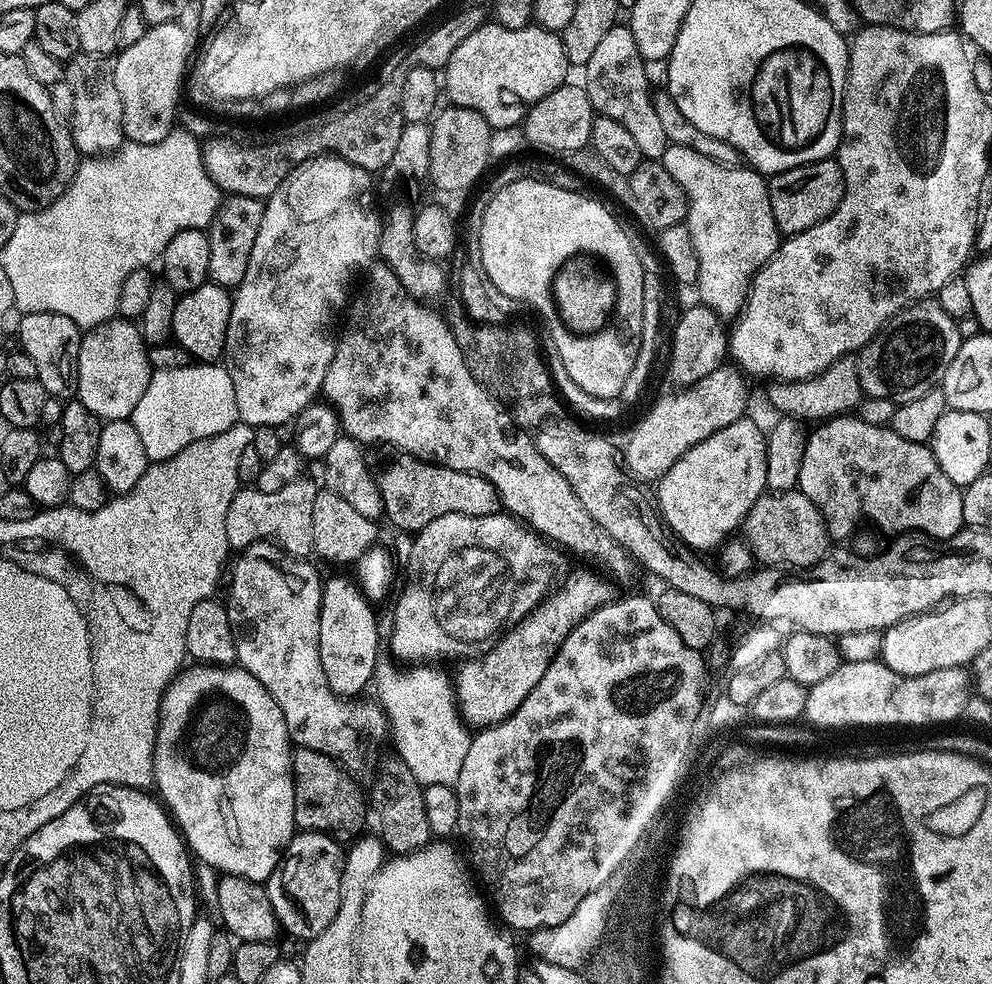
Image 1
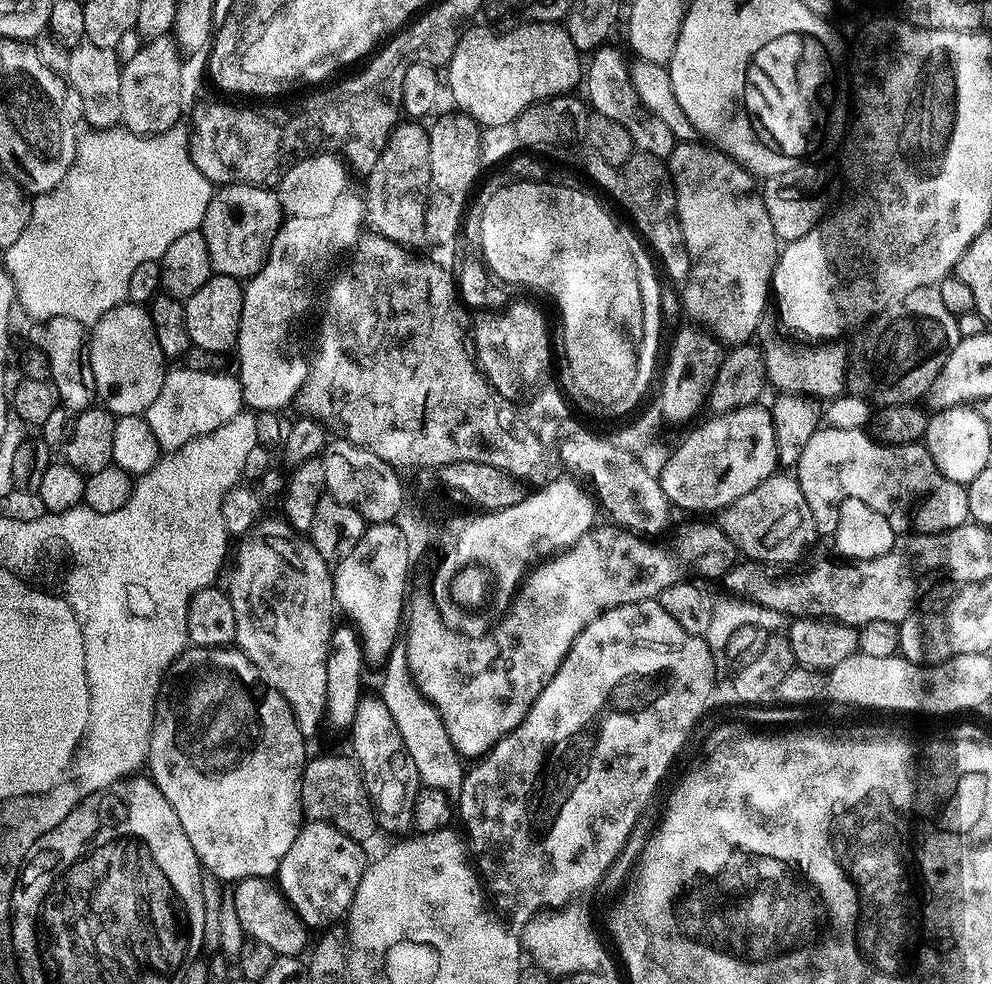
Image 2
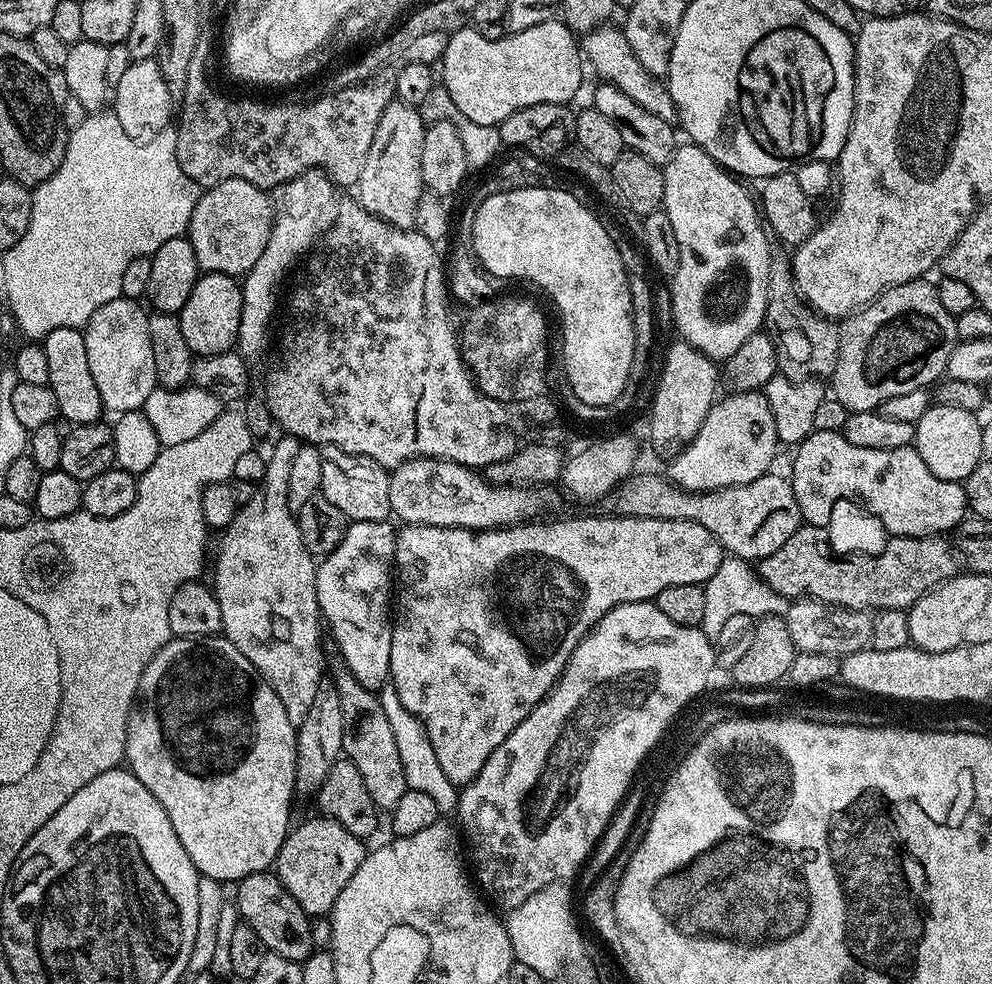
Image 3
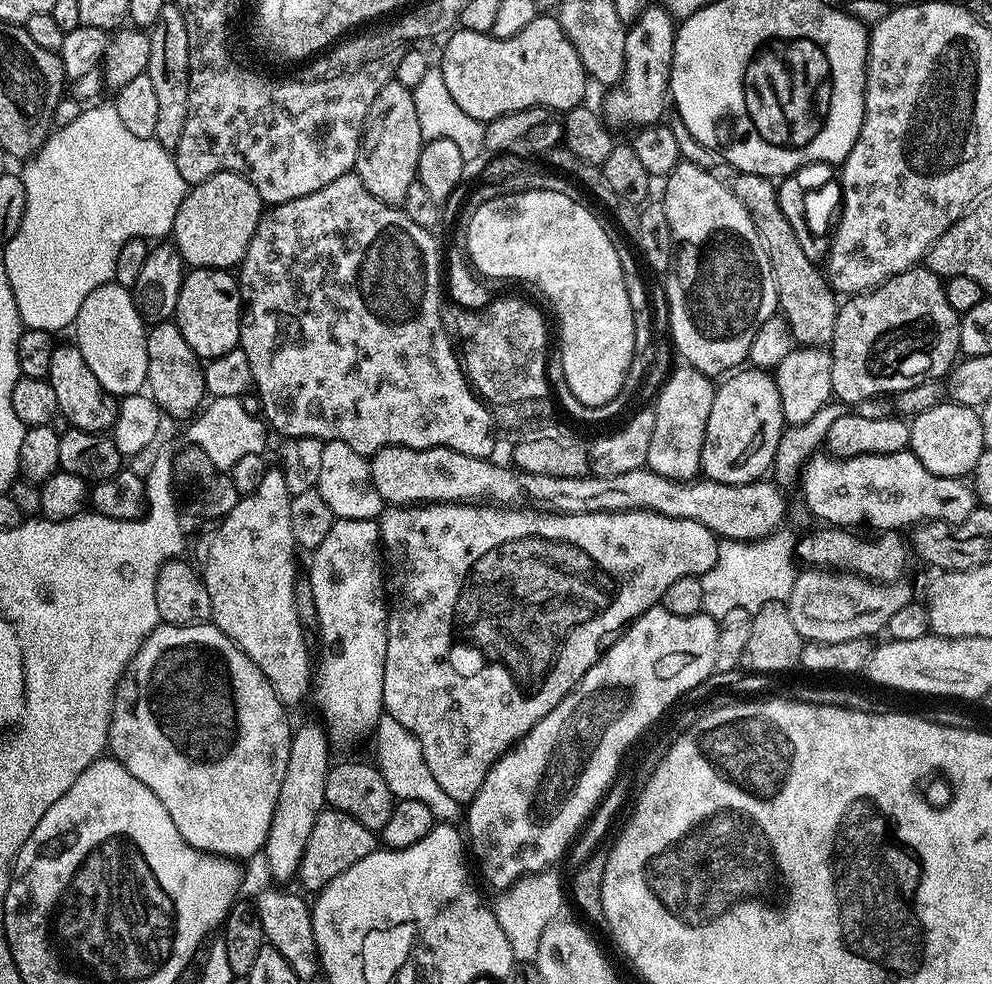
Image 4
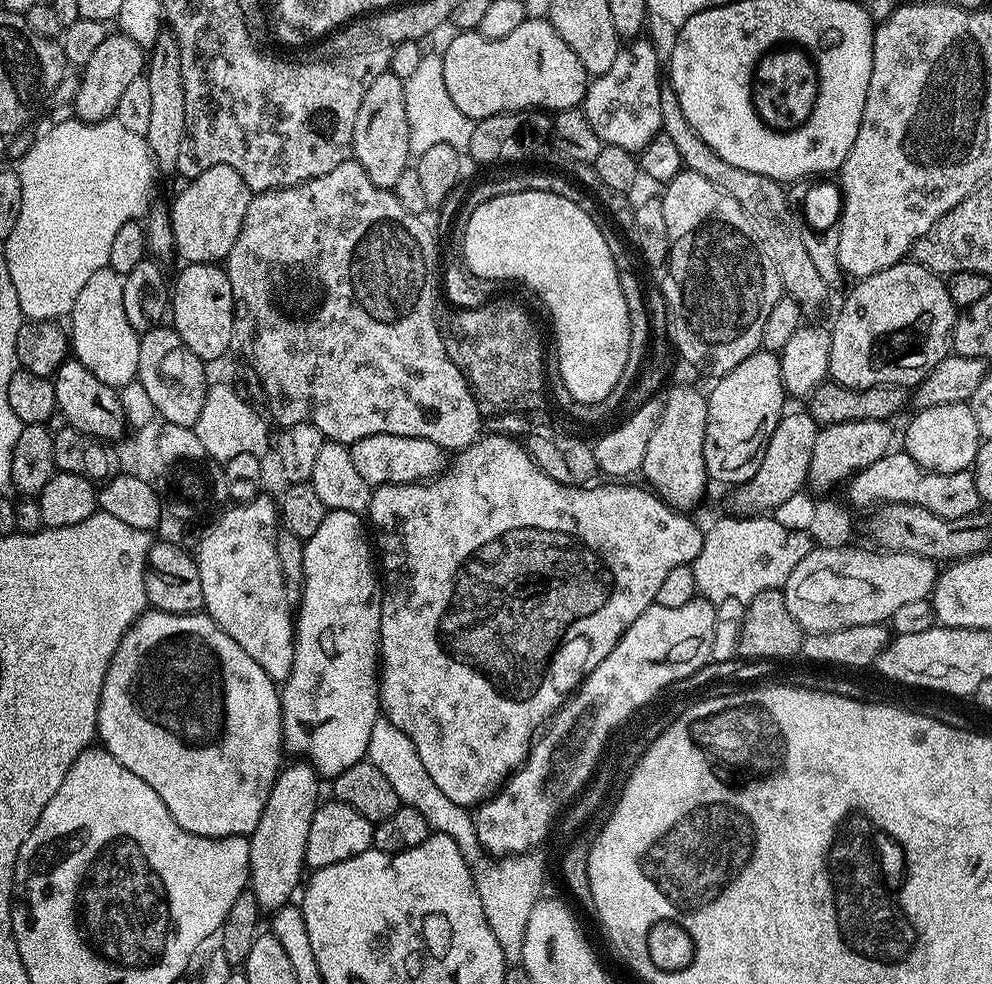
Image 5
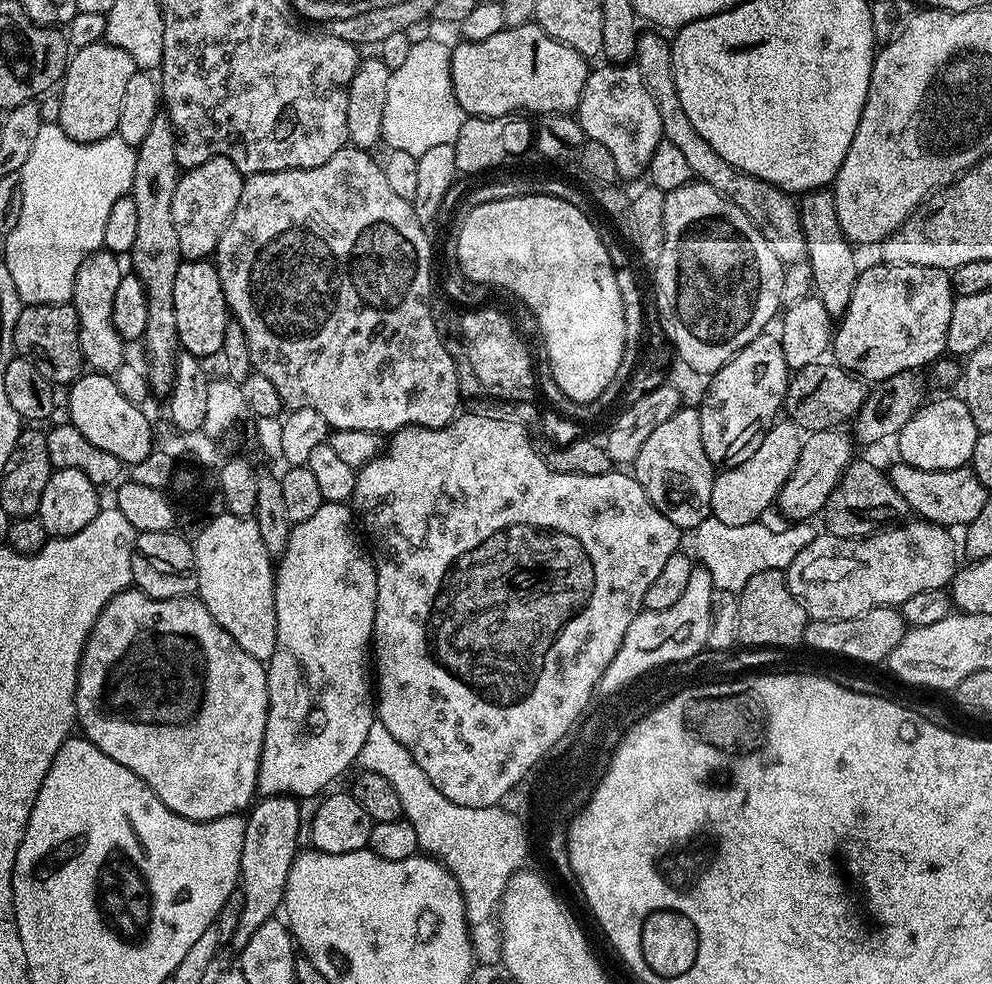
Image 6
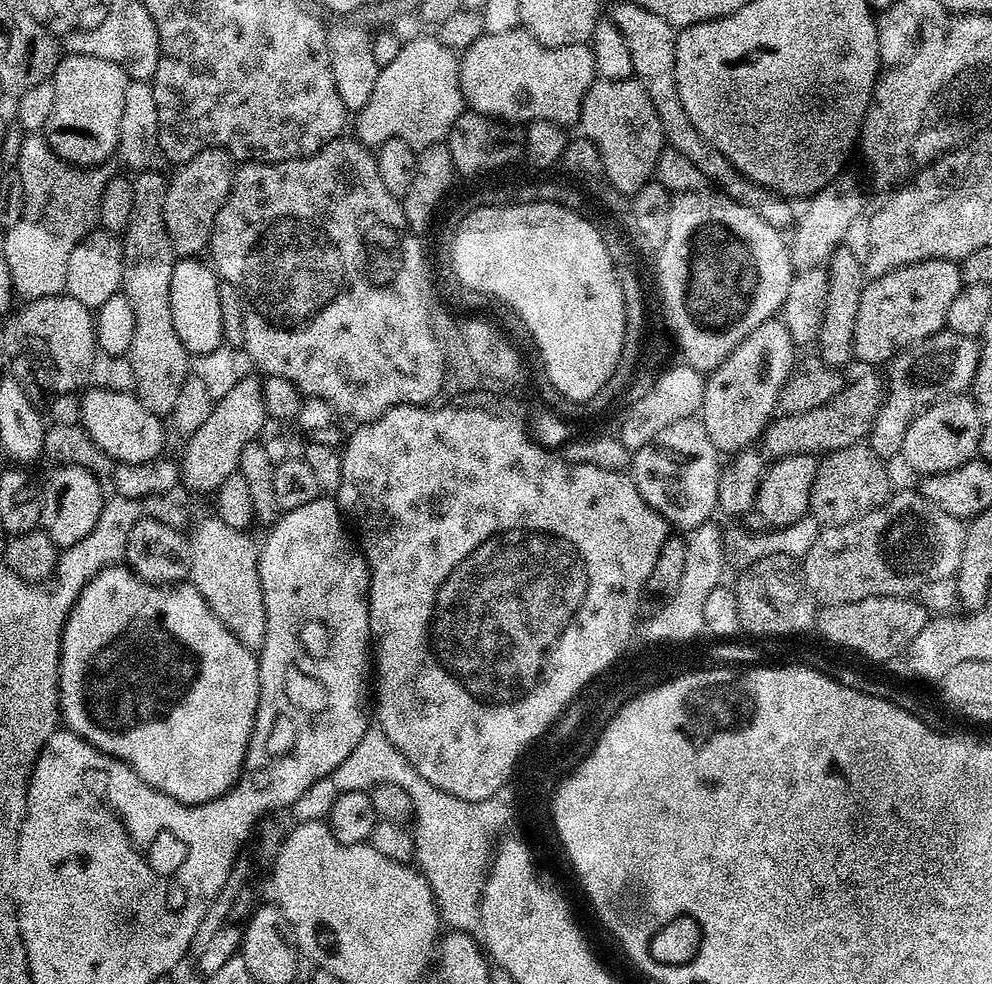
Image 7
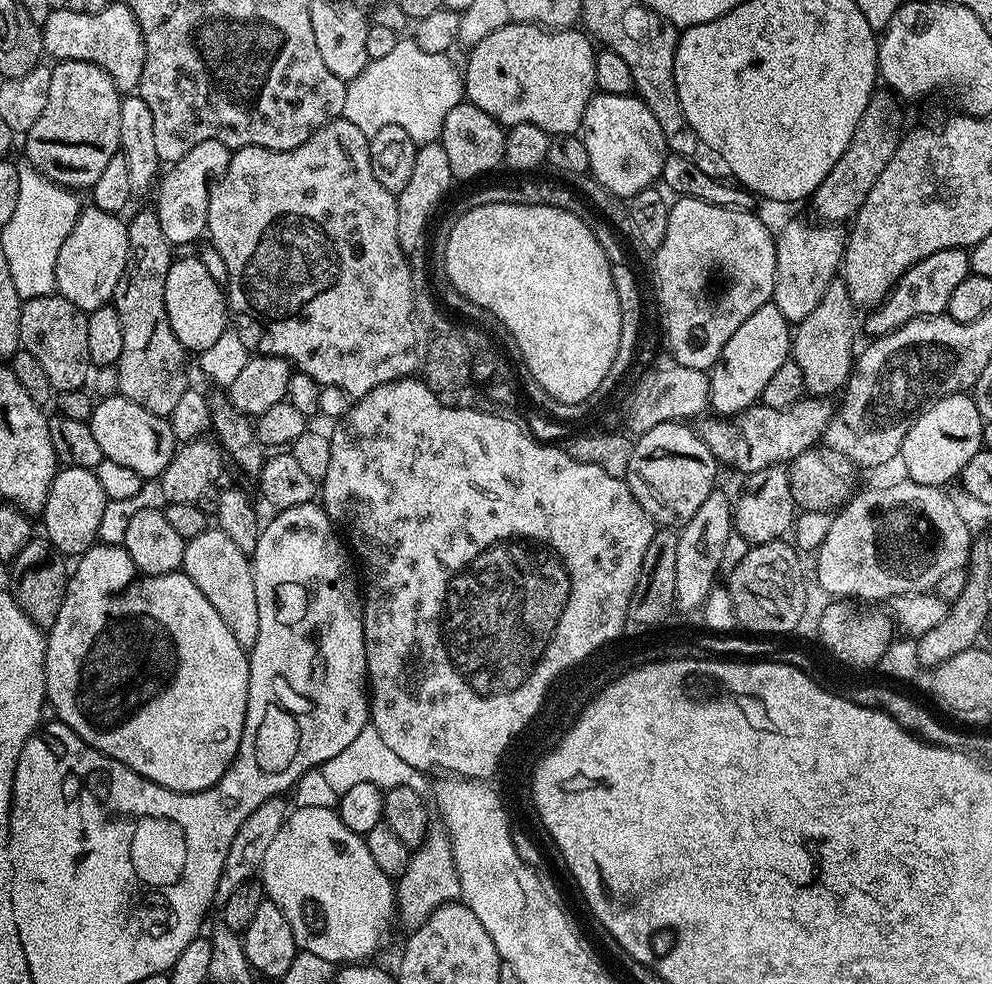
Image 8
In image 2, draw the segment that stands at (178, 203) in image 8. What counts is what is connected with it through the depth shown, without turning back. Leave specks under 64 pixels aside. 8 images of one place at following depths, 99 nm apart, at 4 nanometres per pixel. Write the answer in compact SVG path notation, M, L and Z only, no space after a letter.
M251 182L225 184L213 191L202 225L213 273L250 278L259 269L265 256L265 236L276 224L276 201L269 196L270 191L270 188L256 188Z

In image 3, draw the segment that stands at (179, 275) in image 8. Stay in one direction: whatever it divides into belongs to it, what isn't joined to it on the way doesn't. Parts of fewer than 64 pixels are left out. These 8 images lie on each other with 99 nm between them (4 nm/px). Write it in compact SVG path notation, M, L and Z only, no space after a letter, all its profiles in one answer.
M207 272L201 275L194 290L190 290L190 298L186 298L186 306L182 306L178 315L186 346L190 346L196 356L220 355L237 347L242 318L241 287L241 281L235 276Z

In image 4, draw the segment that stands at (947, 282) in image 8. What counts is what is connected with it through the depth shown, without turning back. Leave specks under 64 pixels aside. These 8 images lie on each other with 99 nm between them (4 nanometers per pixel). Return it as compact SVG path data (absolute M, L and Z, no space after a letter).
M917 266L906 270L902 274L885 280L883 284L878 285L877 288L873 288L870 292L862 292L845 300L848 301L845 304L843 301L836 313L836 325L834 326L834 334L830 343L832 354L832 369L830 370L832 395L837 401L847 406L855 406L862 402L863 399L870 398L871 396L882 396L885 394L895 394L902 390L910 390L910 386L918 386L927 380L939 380L951 373L954 365L957 363L958 357L961 355L959 344L961 313L950 310L950 302L946 302L946 294L944 293L944 280L933 274L926 266Z

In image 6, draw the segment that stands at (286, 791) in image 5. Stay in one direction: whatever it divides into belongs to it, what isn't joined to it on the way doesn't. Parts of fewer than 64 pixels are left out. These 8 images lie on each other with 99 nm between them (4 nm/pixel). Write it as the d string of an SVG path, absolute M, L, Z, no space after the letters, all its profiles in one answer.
M289 795L266 796L257 799L247 813L246 838L242 838L242 862L240 863L240 884L244 893L244 909L242 918L238 922L238 930L230 938L233 953L239 954L246 946L246 942L250 942L254 930L258 930L262 922L273 919L281 911L286 894L286 880L290 878L290 868L296 861L298 851L296 839L300 836L300 804L299 799Z

